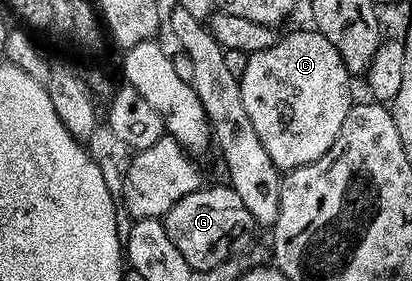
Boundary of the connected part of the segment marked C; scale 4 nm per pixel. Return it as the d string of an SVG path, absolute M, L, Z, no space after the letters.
M316 31L282 36L275 47L250 56L247 71L243 71L240 78L243 104L256 134L278 169L292 171L314 165L331 151L331 147L335 147L335 139L339 139L339 131L343 131L343 123L347 123L347 115L355 101L349 81L351 75L339 51L335 51L329 40Z

